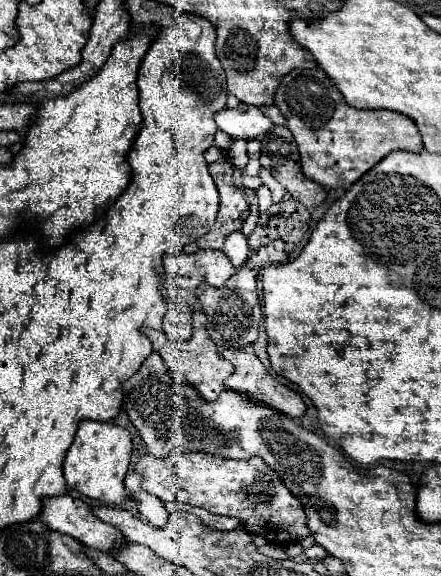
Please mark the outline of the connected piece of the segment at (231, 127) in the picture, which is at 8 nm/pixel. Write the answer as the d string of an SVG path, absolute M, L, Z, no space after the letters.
M239 104L237 108L219 110L215 114L215 122L233 140L239 138L251 140L263 136L269 128L273 128L273 122L257 106L249 106L249 104Z

